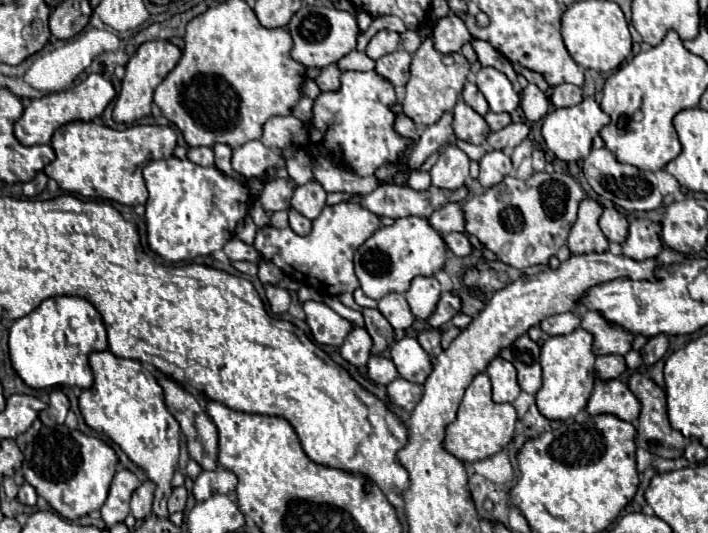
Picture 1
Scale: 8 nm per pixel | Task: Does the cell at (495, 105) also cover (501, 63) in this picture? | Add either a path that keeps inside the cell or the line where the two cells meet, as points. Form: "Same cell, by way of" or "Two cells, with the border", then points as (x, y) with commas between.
Two cells, with the border (483, 67), (496, 68), (499, 72), (503, 72), (512, 82), (512, 85), (516, 86)

